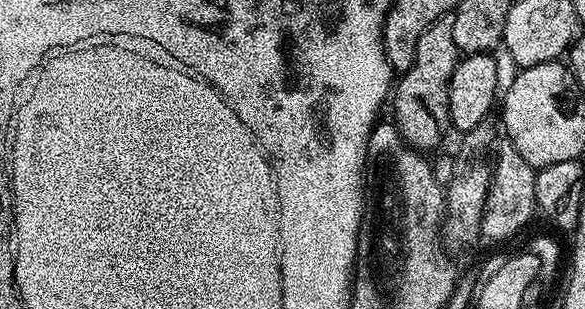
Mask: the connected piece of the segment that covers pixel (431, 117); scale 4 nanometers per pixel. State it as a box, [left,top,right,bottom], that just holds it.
[391,18,458,153]

